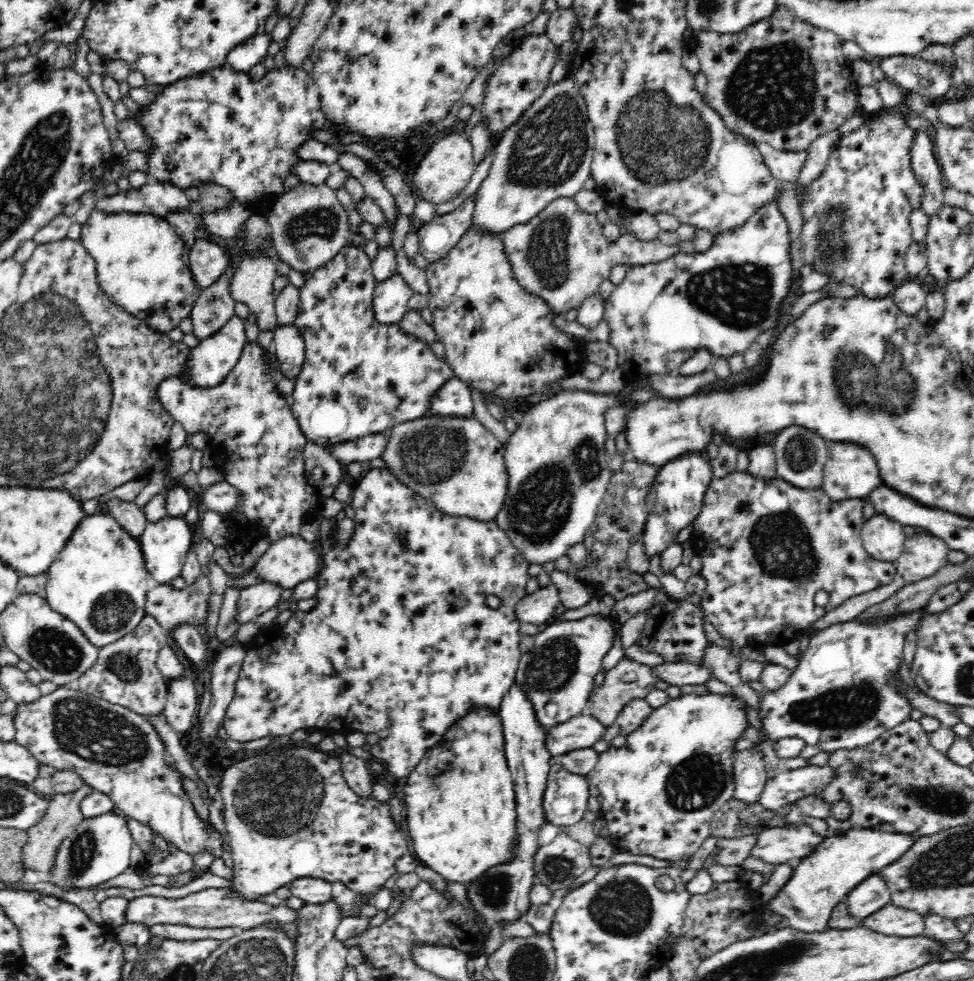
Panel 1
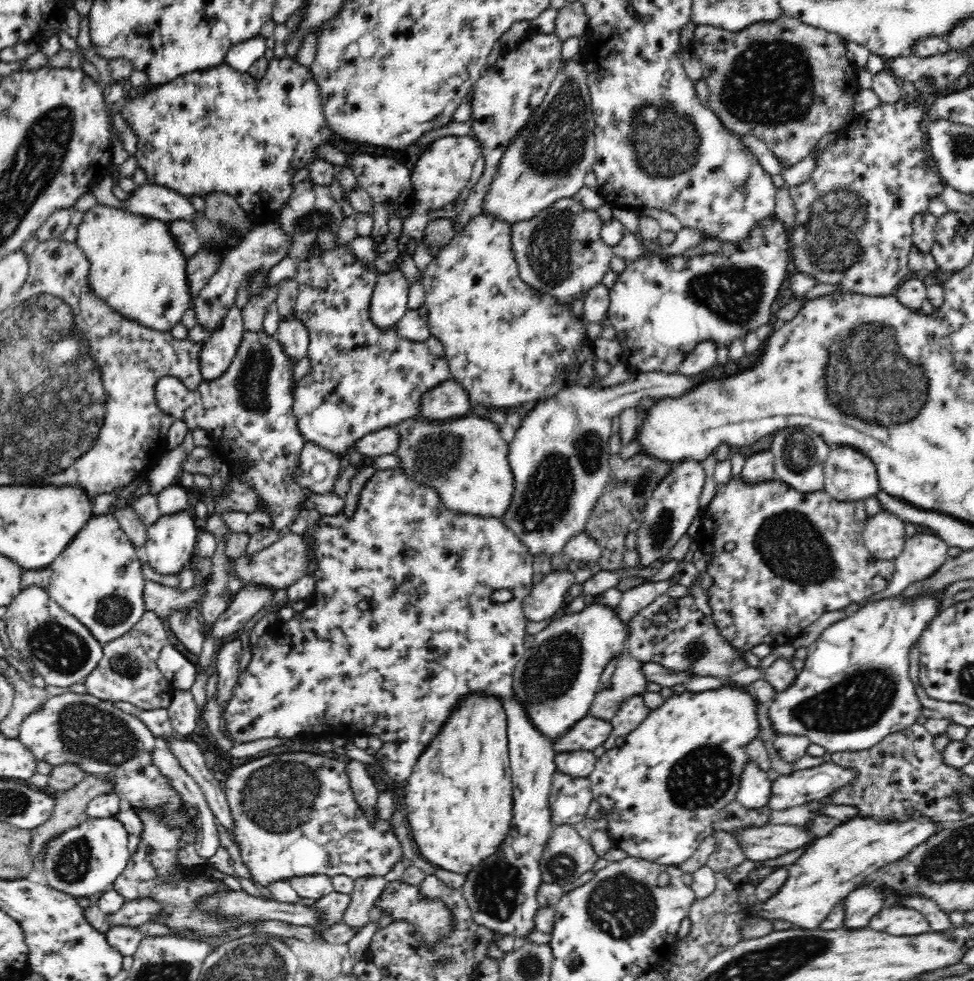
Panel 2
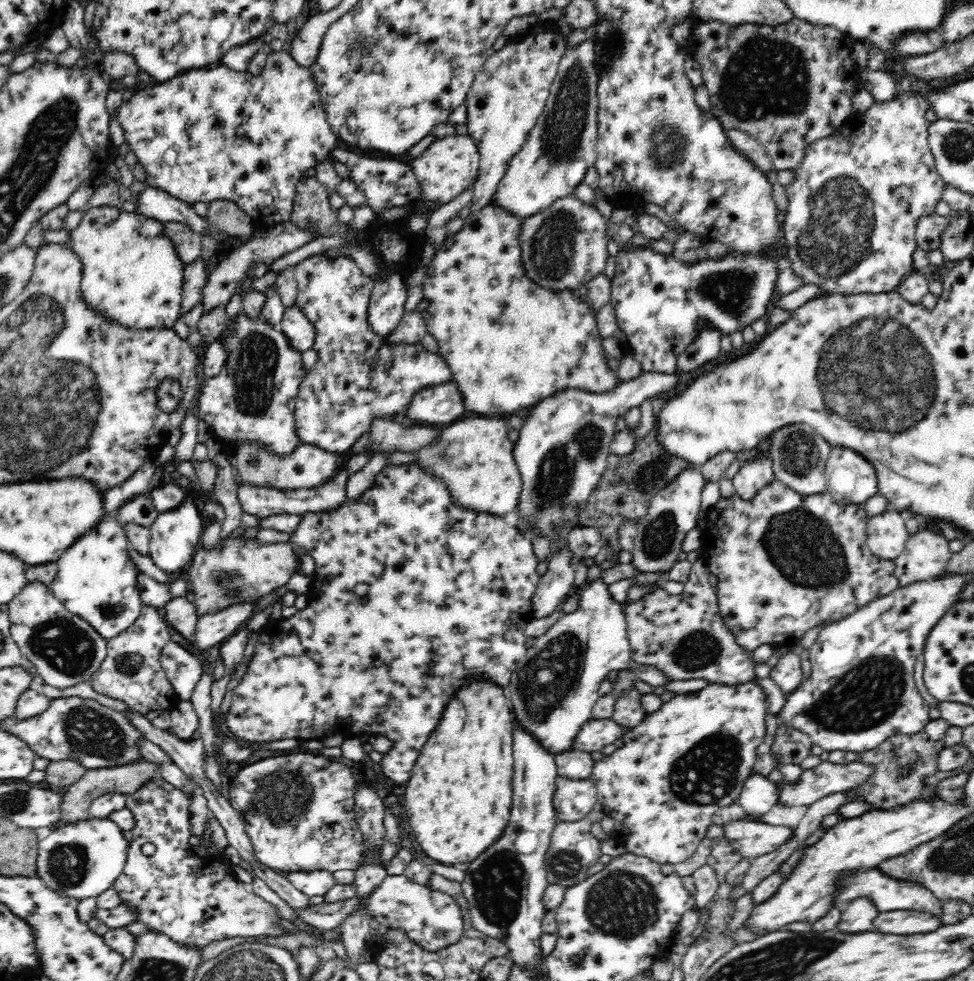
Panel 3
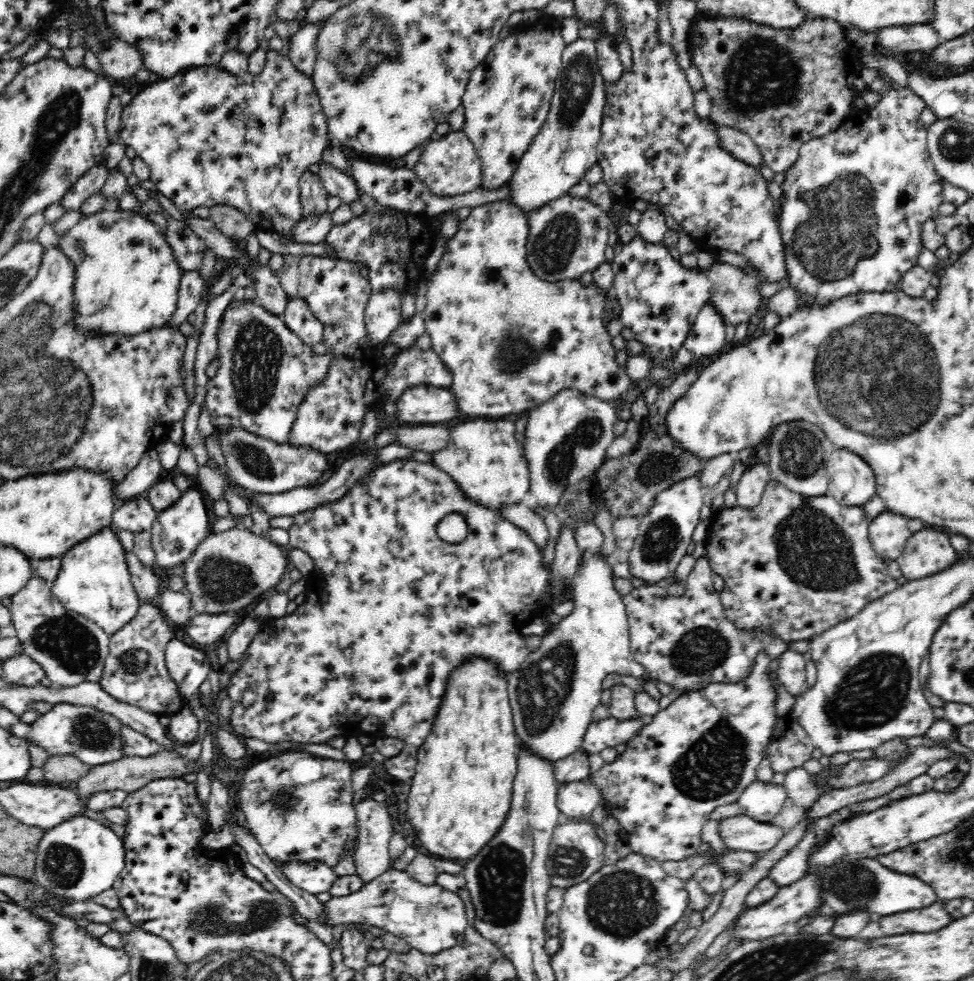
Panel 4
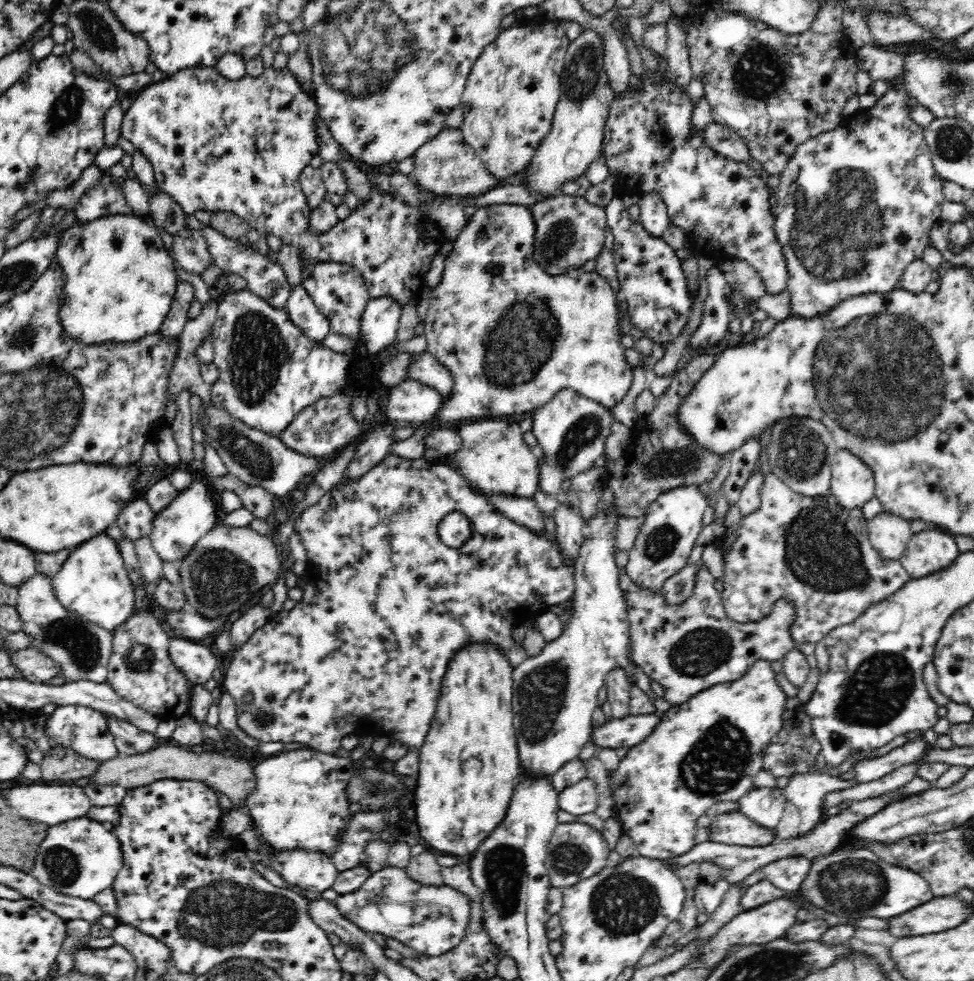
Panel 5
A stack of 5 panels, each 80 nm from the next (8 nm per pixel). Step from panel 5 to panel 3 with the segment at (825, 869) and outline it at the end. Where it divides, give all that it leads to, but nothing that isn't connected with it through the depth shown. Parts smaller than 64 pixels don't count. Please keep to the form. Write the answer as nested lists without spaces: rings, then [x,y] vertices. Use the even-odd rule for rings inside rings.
[[[876,867],[868,869],[865,873],[860,875],[846,876],[841,882],[844,882],[844,885],[842,885],[842,888],[836,895],[835,902],[844,902],[844,900],[848,902],[848,900],[854,900],[854,898],[858,898],[858,896],[869,896],[874,901],[874,904],[877,905],[878,911],[880,912],[892,910],[916,910],[938,918],[941,920],[941,926],[944,926],[944,923],[942,922],[942,903],[930,892],[930,890],[924,888],[922,885],[890,878],[884,875],[884,873]]]

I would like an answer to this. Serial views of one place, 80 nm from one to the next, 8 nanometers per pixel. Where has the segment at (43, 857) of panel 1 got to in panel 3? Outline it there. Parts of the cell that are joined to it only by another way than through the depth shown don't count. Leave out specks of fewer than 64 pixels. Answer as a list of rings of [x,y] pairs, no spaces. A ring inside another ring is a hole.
[[[136,761],[135,763],[126,766],[115,766],[114,768],[101,768],[94,770],[87,770],[79,782],[72,784],[64,792],[63,800],[60,806],[59,820],[50,829],[56,830],[68,824],[75,824],[76,822],[91,819],[89,806],[91,802],[104,794],[133,794],[141,788],[147,779],[157,777],[159,775],[158,766],[156,763],[150,761]]]

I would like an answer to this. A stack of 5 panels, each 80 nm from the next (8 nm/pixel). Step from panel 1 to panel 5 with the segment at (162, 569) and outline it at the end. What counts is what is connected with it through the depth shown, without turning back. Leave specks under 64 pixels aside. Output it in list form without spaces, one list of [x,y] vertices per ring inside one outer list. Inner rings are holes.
[[[194,480],[164,510],[155,514],[149,537],[162,562],[180,562],[188,556],[198,540],[212,530],[214,524],[218,524],[219,504],[216,504],[214,495],[205,480]]]

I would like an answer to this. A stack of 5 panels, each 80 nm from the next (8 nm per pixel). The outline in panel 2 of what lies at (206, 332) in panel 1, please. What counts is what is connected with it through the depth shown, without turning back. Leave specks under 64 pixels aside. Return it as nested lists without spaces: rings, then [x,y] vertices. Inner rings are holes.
[[[274,223],[264,226],[256,225],[250,231],[244,233],[242,242],[224,254],[218,270],[210,277],[208,284],[193,300],[196,326],[201,326],[205,332],[209,332],[209,335],[218,329],[222,321],[226,320],[230,308],[235,306],[236,292],[240,287],[240,280],[256,268],[270,270],[272,266],[276,266],[288,254],[288,246],[290,246],[290,237],[280,227],[276,227]]]

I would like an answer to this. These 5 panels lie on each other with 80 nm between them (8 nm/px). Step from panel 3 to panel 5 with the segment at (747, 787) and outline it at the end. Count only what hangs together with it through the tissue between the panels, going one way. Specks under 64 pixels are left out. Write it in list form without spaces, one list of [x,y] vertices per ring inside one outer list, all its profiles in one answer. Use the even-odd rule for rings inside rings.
[[[754,788],[737,804],[739,812],[760,826],[776,830],[788,804],[785,792],[776,788]]]

